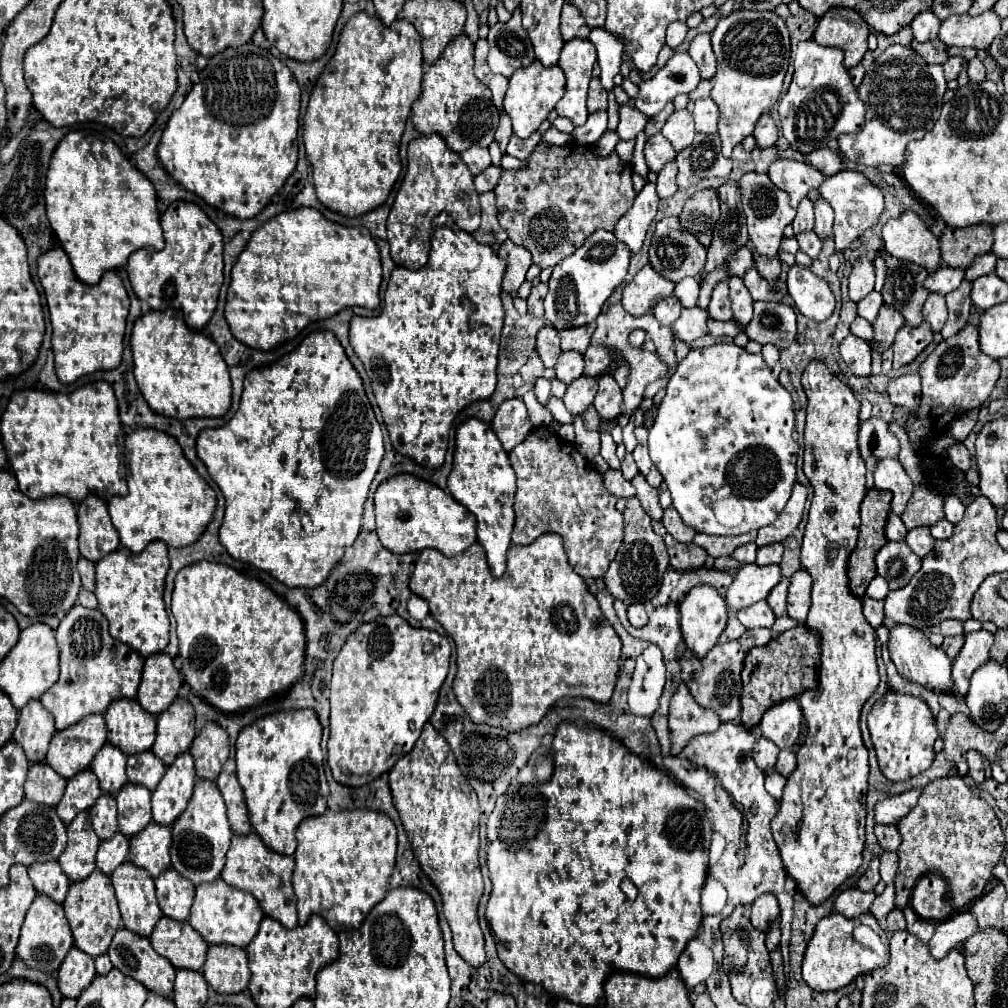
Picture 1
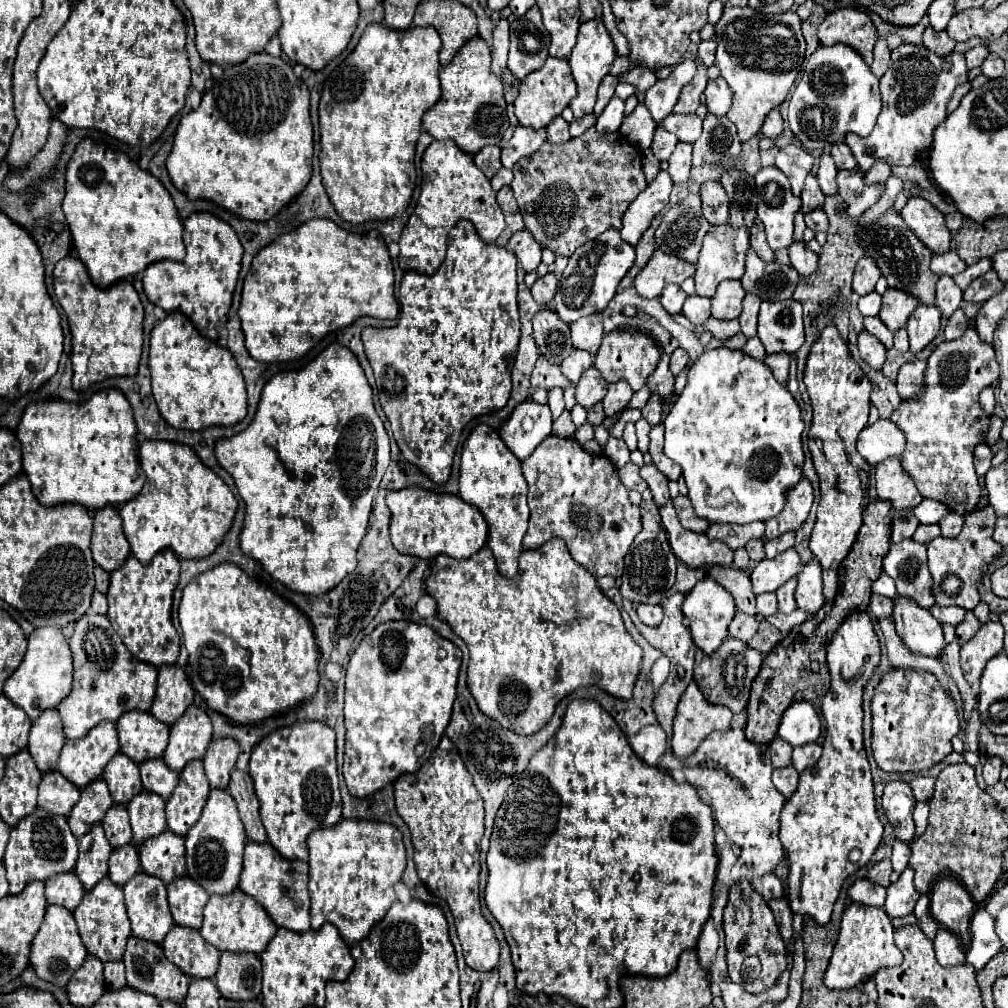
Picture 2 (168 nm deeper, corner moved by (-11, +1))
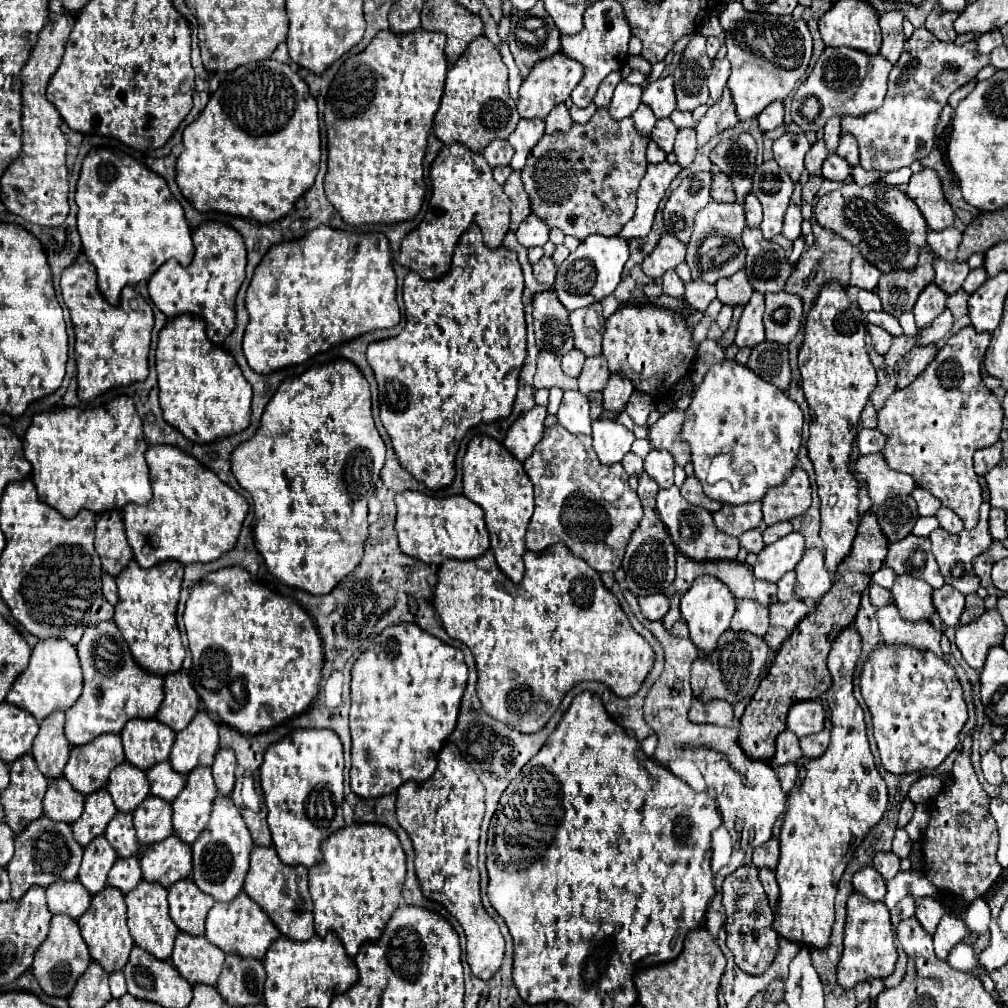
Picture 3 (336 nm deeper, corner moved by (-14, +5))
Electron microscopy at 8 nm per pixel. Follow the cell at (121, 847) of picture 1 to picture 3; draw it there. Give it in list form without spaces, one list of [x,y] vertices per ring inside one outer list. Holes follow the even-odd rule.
[[[136,857],[116,859],[114,867],[108,873],[108,885],[120,889],[124,895],[132,891],[140,879],[142,879],[142,871],[140,871],[140,861]]]

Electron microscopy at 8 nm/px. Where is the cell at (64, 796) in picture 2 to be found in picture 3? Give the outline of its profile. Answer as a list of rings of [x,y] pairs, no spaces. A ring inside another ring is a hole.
[[[60,777],[50,781],[44,797],[44,815],[54,821],[72,825],[84,811],[84,797],[72,789],[72,785]]]

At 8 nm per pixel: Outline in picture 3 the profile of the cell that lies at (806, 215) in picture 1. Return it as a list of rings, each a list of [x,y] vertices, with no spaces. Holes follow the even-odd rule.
[[[816,139],[816,143],[812,143],[810,151],[806,153],[804,167],[806,167],[810,173],[820,173],[820,171],[822,171],[822,163],[824,163],[826,157],[828,157],[828,153],[826,153],[826,143],[824,143],[824,139]]]

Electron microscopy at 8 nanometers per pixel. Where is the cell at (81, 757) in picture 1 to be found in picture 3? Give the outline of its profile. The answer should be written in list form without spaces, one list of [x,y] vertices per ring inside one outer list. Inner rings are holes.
[[[100,735],[90,745],[74,747],[64,767],[64,777],[82,795],[106,787],[110,771],[124,763],[120,735]]]

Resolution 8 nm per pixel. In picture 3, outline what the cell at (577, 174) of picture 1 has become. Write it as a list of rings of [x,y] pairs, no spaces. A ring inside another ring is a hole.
[[[598,109],[588,123],[572,123],[568,133],[550,133],[544,135],[538,145],[530,151],[528,161],[522,169],[522,181],[532,203],[532,211],[538,217],[544,217],[546,223],[554,229],[562,229],[566,235],[572,235],[584,241],[592,233],[600,235],[618,235],[618,231],[632,219],[636,211],[636,191],[646,173],[646,147],[650,135],[642,135],[634,127],[634,119],[612,119],[608,109]]]

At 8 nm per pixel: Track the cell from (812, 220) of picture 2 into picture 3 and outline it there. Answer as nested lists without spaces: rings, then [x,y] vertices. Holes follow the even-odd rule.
[[[810,175],[810,181],[802,187],[802,217],[804,217],[804,219],[810,219],[810,217],[812,217],[814,197],[816,197],[822,181],[824,181],[822,175]]]

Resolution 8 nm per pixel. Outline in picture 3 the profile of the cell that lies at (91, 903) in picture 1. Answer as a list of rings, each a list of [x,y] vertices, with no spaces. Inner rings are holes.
[[[106,887],[104,891],[100,891],[98,895],[92,897],[92,905],[88,907],[88,911],[78,919],[80,925],[80,933],[90,949],[92,959],[106,971],[106,973],[114,973],[114,971],[122,971],[124,965],[128,963],[130,951],[134,947],[134,941],[128,933],[128,925],[126,925],[126,903],[124,903],[124,895],[114,889],[114,887]]]

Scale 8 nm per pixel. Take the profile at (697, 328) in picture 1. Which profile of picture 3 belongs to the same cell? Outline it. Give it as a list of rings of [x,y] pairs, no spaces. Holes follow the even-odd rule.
[[[688,281],[686,283],[686,293],[684,301],[690,305],[690,309],[704,311],[710,301],[716,299],[716,287],[710,283],[698,283],[698,281]]]

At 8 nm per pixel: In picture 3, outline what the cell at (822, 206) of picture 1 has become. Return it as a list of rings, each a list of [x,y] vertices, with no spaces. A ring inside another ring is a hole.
[[[836,115],[834,119],[830,119],[826,125],[824,125],[824,141],[828,145],[828,151],[834,153],[836,147],[838,147],[838,139],[840,139],[840,115]]]

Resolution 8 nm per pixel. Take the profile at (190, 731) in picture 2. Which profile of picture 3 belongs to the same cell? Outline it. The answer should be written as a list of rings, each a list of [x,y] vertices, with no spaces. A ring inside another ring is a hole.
[[[198,711],[190,725],[176,735],[170,763],[174,771],[188,775],[198,765],[212,765],[218,751],[218,723],[204,711]]]

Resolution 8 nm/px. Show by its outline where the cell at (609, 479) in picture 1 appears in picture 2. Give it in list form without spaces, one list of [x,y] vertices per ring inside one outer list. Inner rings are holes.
[[[631,461],[623,467],[623,469],[619,469],[619,479],[621,479],[621,483],[631,491],[639,491],[639,493],[643,493],[645,489],[647,489],[647,483],[641,479],[641,475],[639,475],[639,467],[637,465],[633,465]]]

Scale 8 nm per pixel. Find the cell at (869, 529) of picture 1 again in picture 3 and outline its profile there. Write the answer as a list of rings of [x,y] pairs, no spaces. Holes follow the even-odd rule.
[[[868,511],[866,515],[862,515],[862,521],[858,525],[858,539],[854,541],[850,555],[842,559],[842,563],[834,573],[832,589],[816,603],[816,609],[810,611],[806,619],[802,619],[806,623],[806,631],[798,633],[798,637],[794,637],[792,633],[782,643],[768,671],[768,677],[762,679],[756,695],[752,697],[740,719],[738,743],[744,749],[744,753],[750,755],[750,759],[768,761],[774,757],[776,737],[786,729],[786,715],[788,709],[794,705],[794,701],[816,699],[832,687],[832,677],[826,667],[828,649],[832,641],[838,637],[838,631],[846,629],[854,621],[862,591],[868,587],[874,571],[878,571],[884,565],[886,553],[888,553],[888,539],[882,535],[874,513]]]

